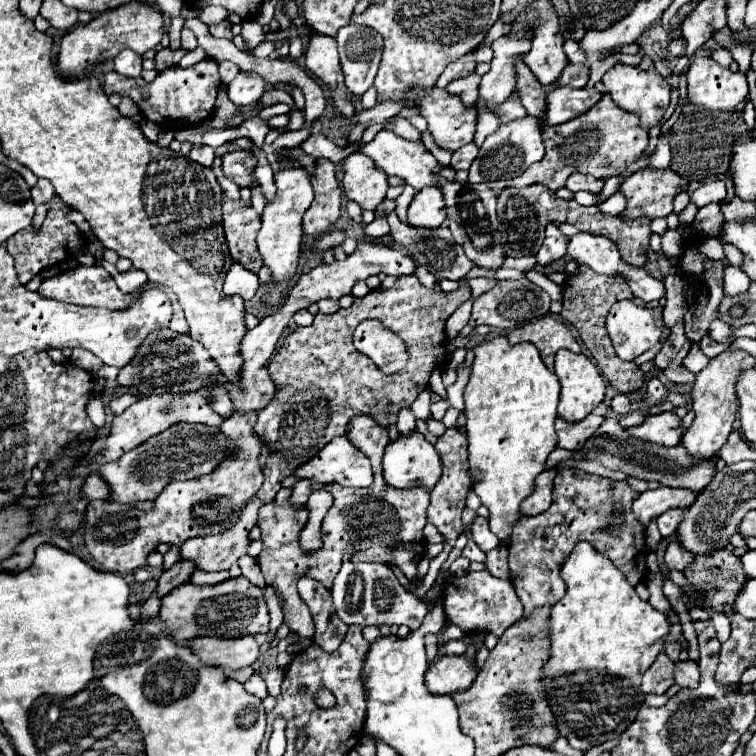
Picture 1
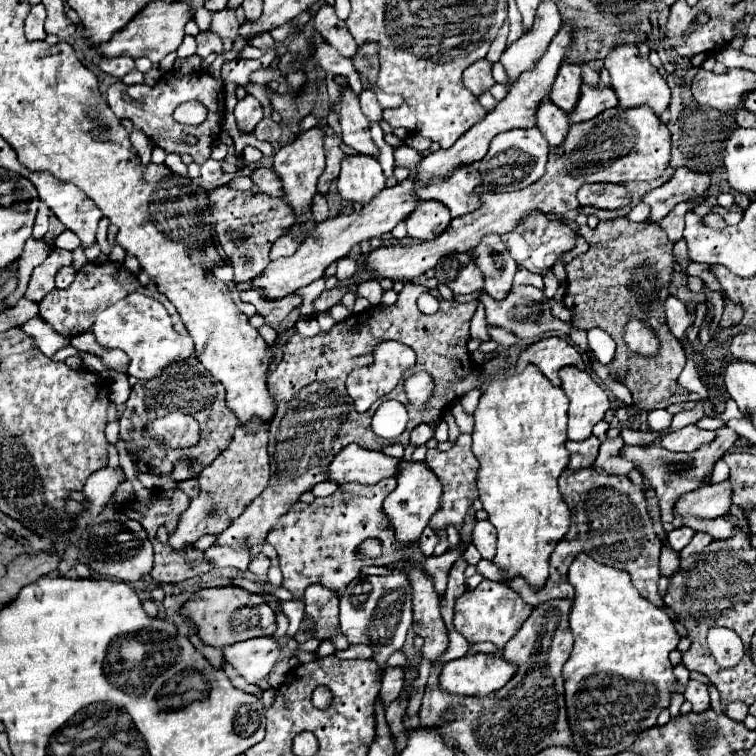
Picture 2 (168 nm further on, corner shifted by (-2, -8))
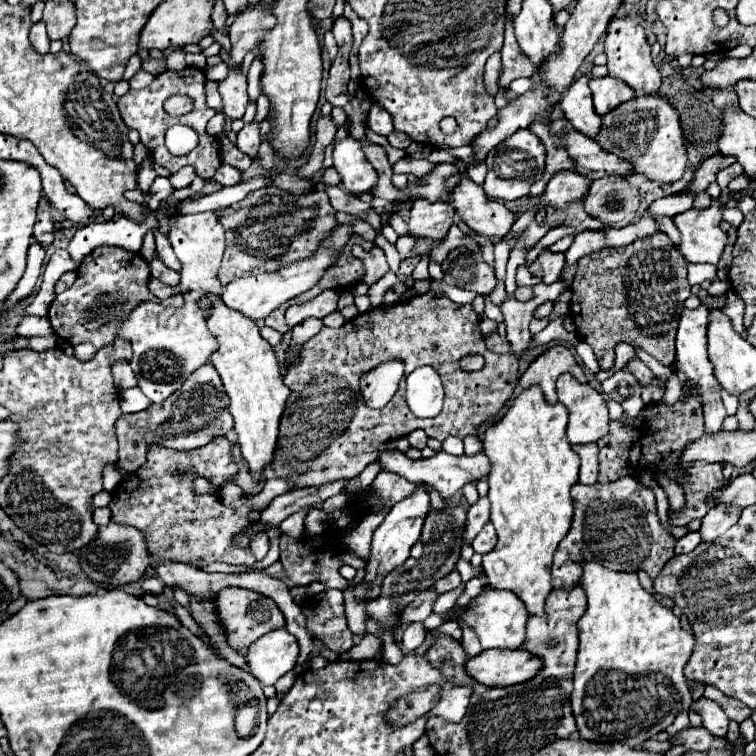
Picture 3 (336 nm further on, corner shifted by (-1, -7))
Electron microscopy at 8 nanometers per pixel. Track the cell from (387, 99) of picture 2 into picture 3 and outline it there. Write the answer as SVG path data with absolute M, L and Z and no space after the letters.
M344 3L344 16L350 20L352 25L353 43L352 52L357 52L363 38L368 32L368 25L362 18L359 18L348 3Z

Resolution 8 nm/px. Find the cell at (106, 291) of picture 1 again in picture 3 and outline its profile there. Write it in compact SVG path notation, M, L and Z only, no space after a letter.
M99 246L83 258L81 266L87 266L87 274L77 276L77 282L51 302L47 316L55 334L71 346L91 342L95 348L101 348L113 338L113 318L115 322L123 320L139 300L157 300L147 288L151 276L149 264L137 252L127 252L117 246Z

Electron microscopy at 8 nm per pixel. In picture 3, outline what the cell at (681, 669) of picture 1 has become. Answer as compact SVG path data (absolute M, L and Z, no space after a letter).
M701 696L699 700L693 702L693 710L701 716L703 726L715 734L715 736L725 736L727 734L727 722L729 718L725 716L725 712L721 710L721 706L705 696Z

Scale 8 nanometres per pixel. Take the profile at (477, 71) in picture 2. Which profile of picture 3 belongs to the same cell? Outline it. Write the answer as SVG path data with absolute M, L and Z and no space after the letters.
M506 18L504 31L504 44L501 49L503 71L498 79L501 88L507 88L515 78L532 76L535 67L529 60L529 56L523 56L521 48L516 40L512 21Z

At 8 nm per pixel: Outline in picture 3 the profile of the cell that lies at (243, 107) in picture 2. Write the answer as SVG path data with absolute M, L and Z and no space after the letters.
M253 120L253 122L249 122L249 124L245 124L245 126L241 128L241 132L237 134L237 142L235 142L235 146L237 146L243 154L255 158L255 154L257 154L257 150L259 150L259 144L261 144L259 122Z

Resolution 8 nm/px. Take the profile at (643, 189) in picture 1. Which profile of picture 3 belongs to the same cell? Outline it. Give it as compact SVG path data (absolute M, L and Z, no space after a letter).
M715 154L711 158L707 158L697 170L695 170L695 176L693 180L685 186L685 190L681 190L679 194L699 194L699 192L705 192L709 188L709 184L715 182L715 176L721 168L727 168L735 162L735 158L729 158L729 156L723 156L723 154Z

